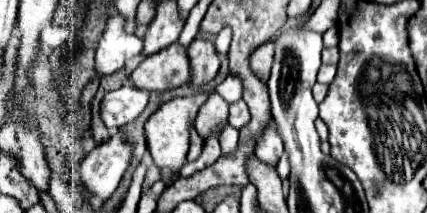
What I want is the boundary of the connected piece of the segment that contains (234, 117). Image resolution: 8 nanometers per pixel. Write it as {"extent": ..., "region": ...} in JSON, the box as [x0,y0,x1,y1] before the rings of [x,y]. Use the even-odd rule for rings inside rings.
{"extent":[228,100,250,128],"region":[[[238,100],[238,102],[230,104],[230,118],[228,118],[230,126],[242,128],[248,120],[250,120],[250,112],[248,112],[248,106],[246,106],[244,100]]]}

